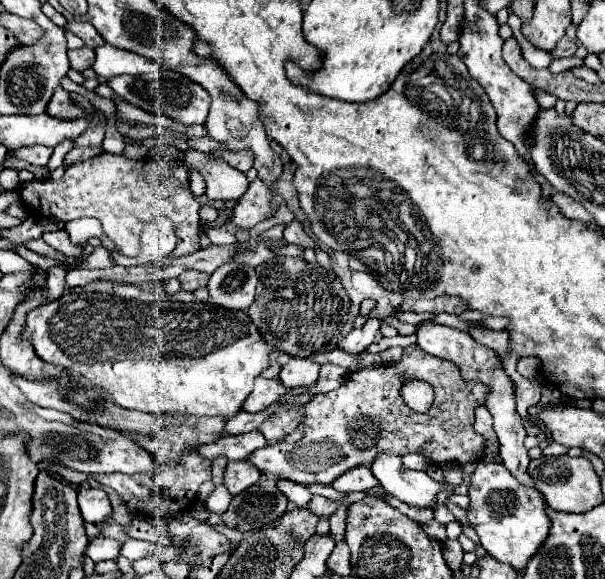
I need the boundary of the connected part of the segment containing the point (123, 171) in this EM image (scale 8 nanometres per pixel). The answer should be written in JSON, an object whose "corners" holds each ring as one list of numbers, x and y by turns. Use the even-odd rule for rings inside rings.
{"corners":[[103,153,99,157,71,165,57,181,35,179,31,183,23,183,23,187,17,191,23,197,23,203,35,215,55,217,63,223,81,217,99,219,107,237,113,239,119,251,127,257,137,257,146,244,150,246,149,251,161,251,168,257,171,257,173,250,173,255,181,257,201,247,197,237,201,205,189,189,189,171,181,161,133,161,125,159,123,155]]}

